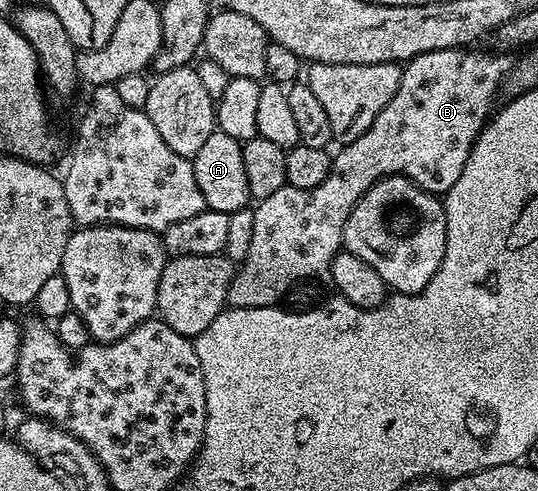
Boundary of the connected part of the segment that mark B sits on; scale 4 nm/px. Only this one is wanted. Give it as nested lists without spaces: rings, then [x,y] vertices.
[[[474,47],[428,51],[405,62],[396,95],[388,99],[384,111],[376,115],[372,127],[368,127],[360,139],[342,145],[339,153],[333,154],[330,176],[324,179],[324,183],[307,189],[286,184],[283,189],[253,206],[252,244],[248,247],[248,255],[237,266],[234,278],[230,280],[227,306],[235,309],[271,308],[281,302],[278,300],[285,295],[286,288],[293,281],[301,277],[314,277],[317,273],[325,274],[332,259],[343,248],[342,228],[344,223],[348,223],[348,215],[352,215],[352,207],[356,207],[359,199],[378,181],[386,177],[407,177],[427,193],[444,195],[450,190],[452,183],[460,179],[460,171],[464,171],[464,163],[468,163],[476,139],[492,116],[494,96],[499,96],[502,82],[512,64],[505,52],[478,51]]]

